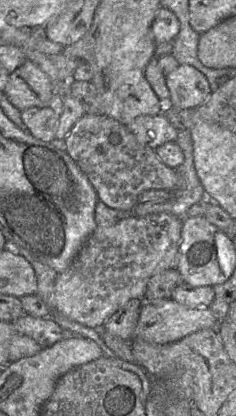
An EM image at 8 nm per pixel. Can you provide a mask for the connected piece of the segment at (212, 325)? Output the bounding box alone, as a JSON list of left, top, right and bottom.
[134,300,219,344]

